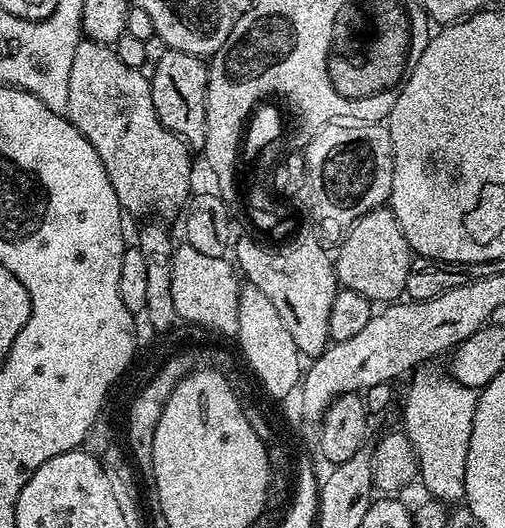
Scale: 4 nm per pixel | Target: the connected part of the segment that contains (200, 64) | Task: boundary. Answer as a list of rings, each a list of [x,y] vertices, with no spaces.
[[[168,48],[157,65],[152,66],[149,86],[151,87],[151,99],[155,103],[155,115],[159,115],[159,123],[167,127],[176,137],[185,140],[190,147],[201,147],[205,143],[205,100],[207,99],[207,75],[208,64],[202,58],[184,53],[178,49]]]

